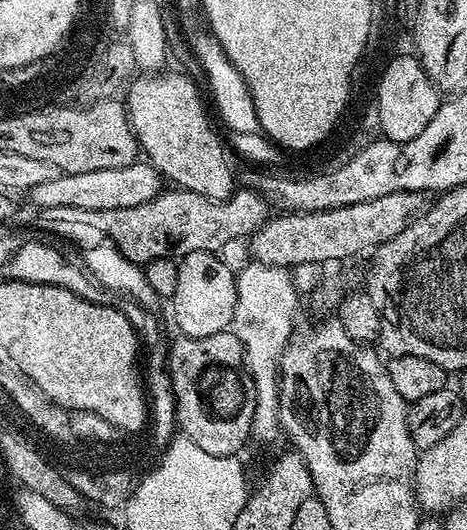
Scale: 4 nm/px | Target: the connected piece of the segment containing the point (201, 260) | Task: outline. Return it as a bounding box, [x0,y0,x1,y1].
[172,253,238,337]

